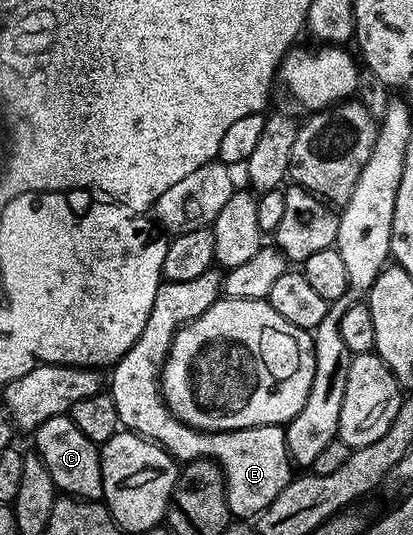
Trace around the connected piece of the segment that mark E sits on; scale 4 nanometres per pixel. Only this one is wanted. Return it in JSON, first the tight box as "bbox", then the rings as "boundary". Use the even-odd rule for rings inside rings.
{"bbox":[109,270,293,518],"boundary":[[[215,270],[189,282],[164,283],[155,296],[145,330],[141,330],[137,342],[133,342],[131,349],[114,365],[109,395],[117,406],[120,425],[126,431],[136,432],[138,436],[159,444],[176,461],[199,462],[210,458],[221,466],[230,515],[255,518],[293,479],[293,461],[287,452],[286,431],[278,424],[266,424],[256,428],[234,428],[232,432],[201,432],[182,424],[171,413],[161,391],[163,364],[181,321],[187,322],[201,315],[220,292],[221,276]]]}

